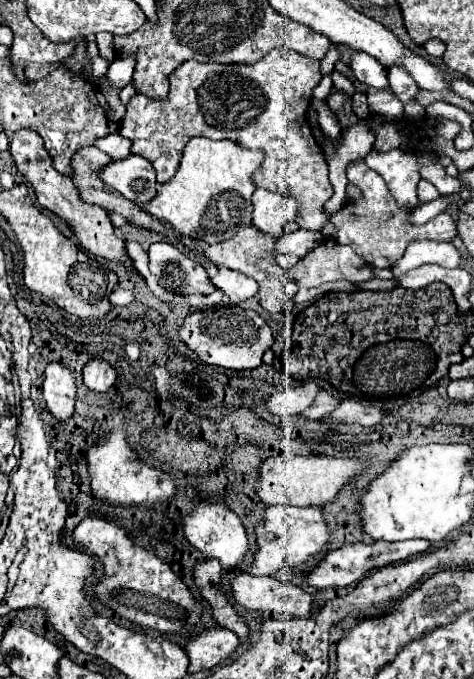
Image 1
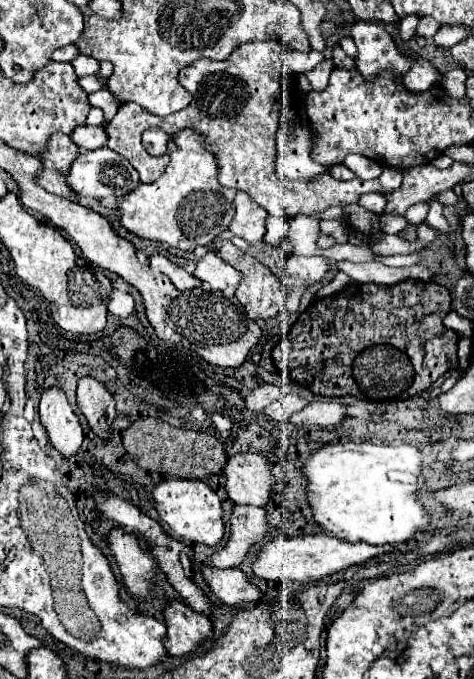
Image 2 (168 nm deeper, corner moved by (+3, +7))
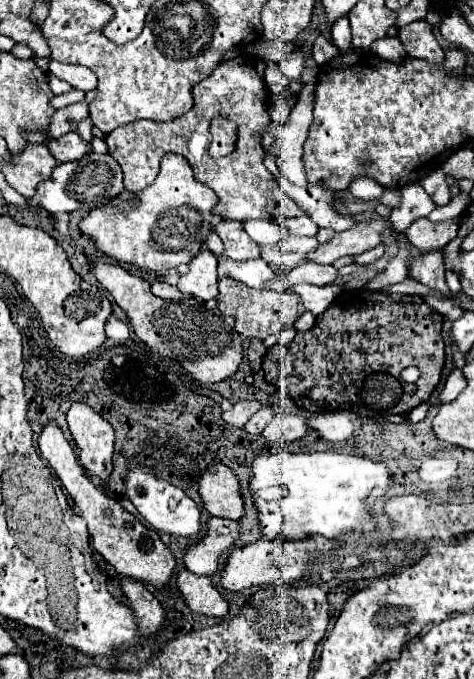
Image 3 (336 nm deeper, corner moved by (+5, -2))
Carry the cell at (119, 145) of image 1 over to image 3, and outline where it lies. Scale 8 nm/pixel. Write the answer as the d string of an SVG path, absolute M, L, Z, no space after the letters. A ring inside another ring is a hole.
M75 131L61 135L57 139L51 139L45 145L49 147L49 153L57 159L57 163L75 161L75 159L83 157L83 153L87 153L87 145L81 141L81 137Z

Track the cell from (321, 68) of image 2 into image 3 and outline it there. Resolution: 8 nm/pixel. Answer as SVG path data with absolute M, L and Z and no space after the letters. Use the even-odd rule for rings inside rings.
M309 83L301 89L299 101L291 109L291 117L279 135L279 141L281 141L281 155L277 159L279 169L293 185L301 185L301 187L305 187L309 183L305 169L303 169L301 149L303 149L305 139L307 139L309 125L313 121L313 97L311 97L311 93L315 93L315 83Z

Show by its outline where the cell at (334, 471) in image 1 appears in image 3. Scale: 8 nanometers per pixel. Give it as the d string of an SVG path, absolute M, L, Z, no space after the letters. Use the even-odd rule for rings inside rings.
M217 463L207 465L199 473L199 497L203 507L213 517L239 521L245 513L243 499L239 493L239 479L231 473L229 467Z

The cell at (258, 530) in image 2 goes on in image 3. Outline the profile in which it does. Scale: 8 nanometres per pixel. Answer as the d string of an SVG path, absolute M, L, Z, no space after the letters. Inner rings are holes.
M219 517L207 521L205 535L191 547L187 547L183 561L195 575L211 575L219 567L219 555L227 551L239 537L239 523Z

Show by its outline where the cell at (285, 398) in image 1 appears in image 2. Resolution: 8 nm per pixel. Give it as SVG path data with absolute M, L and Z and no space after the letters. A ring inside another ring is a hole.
M261 384L259 388L255 388L247 398L245 398L245 406L253 412L263 412L263 408L267 408L269 404L273 404L275 400L279 400L283 394L289 394L289 388L279 388L277 384Z

